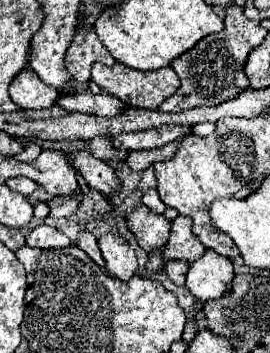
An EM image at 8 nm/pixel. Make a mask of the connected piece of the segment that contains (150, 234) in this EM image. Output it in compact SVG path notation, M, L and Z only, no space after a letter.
M142 205L128 215L128 229L136 235L136 241L148 253L148 269L160 271L164 267L164 259L156 253L156 249L164 247L164 243L168 241L170 221L164 215L156 215L154 211Z

